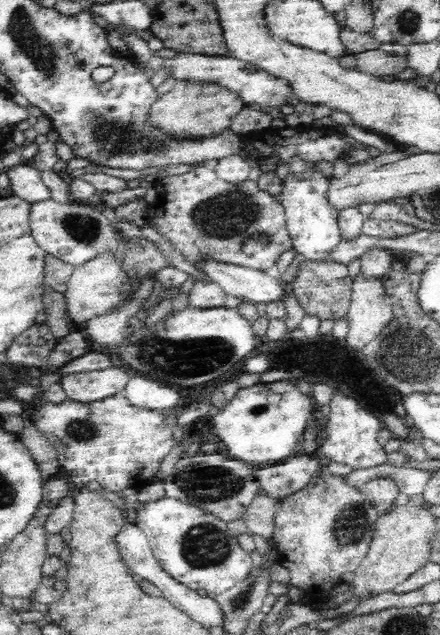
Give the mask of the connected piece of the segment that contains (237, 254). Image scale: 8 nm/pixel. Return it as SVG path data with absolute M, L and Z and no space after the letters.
M204 165L196 166L192 171L183 174L159 179L156 186L159 195L154 205L156 217L152 219L150 225L171 242L173 247L191 264L211 257L216 261L265 272L276 265L278 255L293 249L281 200L267 191L262 191L254 181L227 183L217 177L212 165Z

